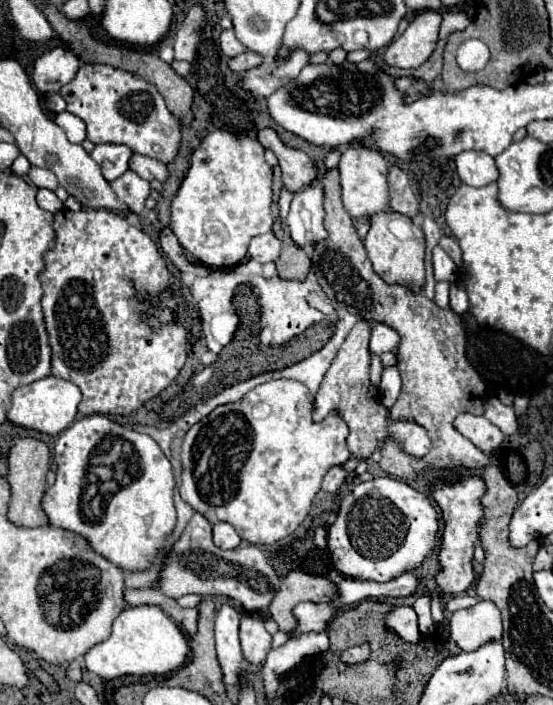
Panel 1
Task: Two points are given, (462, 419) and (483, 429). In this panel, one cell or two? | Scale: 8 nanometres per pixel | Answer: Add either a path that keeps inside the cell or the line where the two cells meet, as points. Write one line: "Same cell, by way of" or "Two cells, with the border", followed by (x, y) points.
Same cell, by way of (465, 421)

